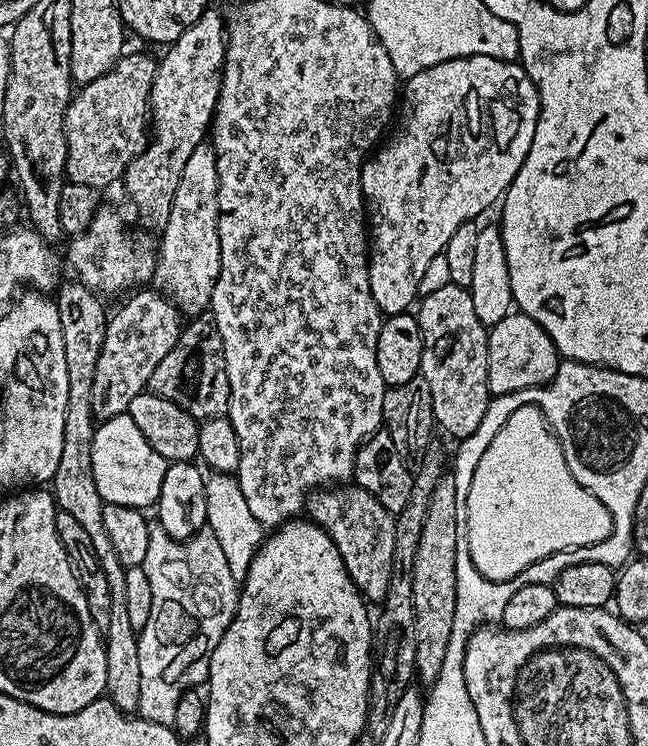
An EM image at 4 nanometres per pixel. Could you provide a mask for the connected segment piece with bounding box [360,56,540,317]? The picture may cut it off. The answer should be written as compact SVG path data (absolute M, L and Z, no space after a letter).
M460 56L457 60L447 60L438 66L430 66L418 74L407 77L405 84L408 85L405 88L403 85L402 103L398 108L398 124L400 120L404 129L388 145L385 143L379 151L369 155L360 170L360 185L362 186L366 212L370 217L370 259L368 262L370 294L374 294L374 302L380 307L381 313L385 317L396 316L399 312L407 312L417 303L422 274L426 274L426 266L430 266L430 262L435 256L443 253L446 242L450 242L454 230L458 230L458 226L462 226L462 222L480 218L480 215L495 200L497 203L508 191L510 182L514 182L514 174L518 174L522 162L526 162L526 154L530 150L530 142L534 138L534 130L540 113L540 95L535 82L528 77L523 64L510 60L495 60L489 56Z

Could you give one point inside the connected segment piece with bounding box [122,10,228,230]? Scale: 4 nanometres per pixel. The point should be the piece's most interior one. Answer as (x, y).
(186, 84)

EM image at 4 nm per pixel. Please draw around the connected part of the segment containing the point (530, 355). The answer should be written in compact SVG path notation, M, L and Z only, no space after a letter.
M513 310L506 318L502 318L502 322L491 325L488 333L486 382L493 397L547 386L555 378L561 363L562 357L557 352L550 334L546 334L546 330L542 330L542 326L524 312Z

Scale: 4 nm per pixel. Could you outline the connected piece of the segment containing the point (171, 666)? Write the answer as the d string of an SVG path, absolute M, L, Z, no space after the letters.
M159 526L149 527L148 533L150 546L146 546L142 567L146 578L150 578L150 594L154 594L154 602L150 602L150 618L146 618L146 626L139 629L136 638L138 674L142 676L138 715L141 720L172 726L176 722L175 711L182 694L199 689L207 681L207 659L230 626L240 593L238 581L230 574L230 566L222 554L222 546L218 538L214 538L214 530L205 526L186 540L176 540Z

